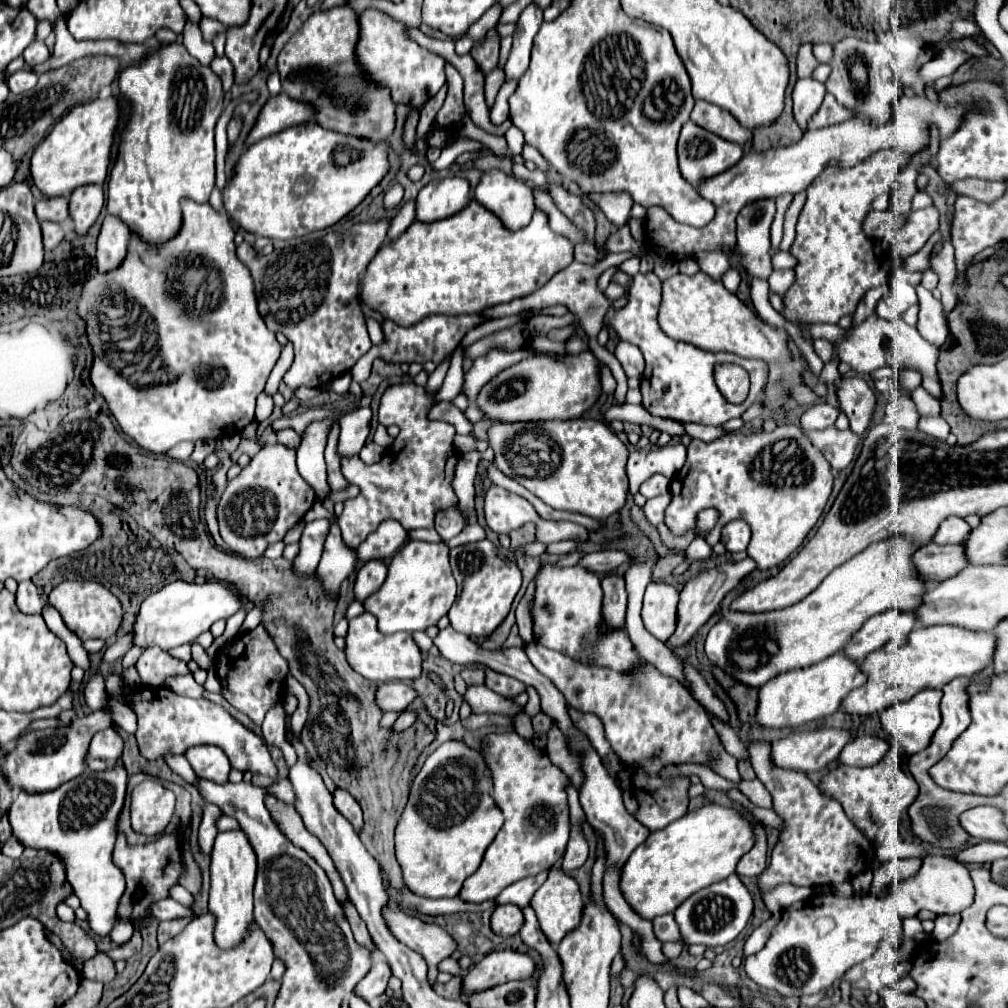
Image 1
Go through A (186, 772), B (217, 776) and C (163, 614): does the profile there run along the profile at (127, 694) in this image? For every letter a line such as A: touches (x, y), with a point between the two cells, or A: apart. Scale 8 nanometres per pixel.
A: touches (174, 754)
B: touches (212, 745)
C: apart

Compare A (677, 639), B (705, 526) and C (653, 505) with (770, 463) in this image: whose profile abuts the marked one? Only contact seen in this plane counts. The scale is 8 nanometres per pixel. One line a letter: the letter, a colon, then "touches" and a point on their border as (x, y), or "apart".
A: touches (752, 559)
B: touches (716, 522)
C: touches (668, 505)

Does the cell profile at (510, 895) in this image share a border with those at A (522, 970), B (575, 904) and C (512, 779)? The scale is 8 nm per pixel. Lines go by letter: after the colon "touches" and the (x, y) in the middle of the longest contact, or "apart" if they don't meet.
A: apart
B: touches (538, 888)
C: touches (520, 879)

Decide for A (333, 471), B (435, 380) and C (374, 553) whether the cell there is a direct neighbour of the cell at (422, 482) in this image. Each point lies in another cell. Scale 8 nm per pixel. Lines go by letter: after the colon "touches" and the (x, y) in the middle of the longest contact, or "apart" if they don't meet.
A: touches (343, 473)
B: touches (429, 391)
C: touches (378, 526)

